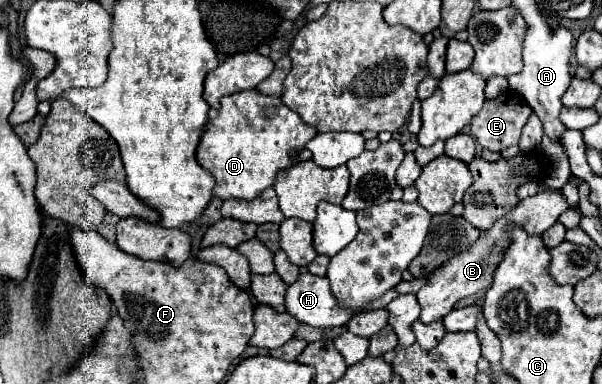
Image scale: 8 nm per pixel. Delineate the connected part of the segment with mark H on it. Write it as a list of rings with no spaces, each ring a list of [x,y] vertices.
[[[303,273],[287,289],[287,311],[299,321],[311,327],[337,327],[345,325],[355,311],[343,307],[331,291],[327,277]]]

